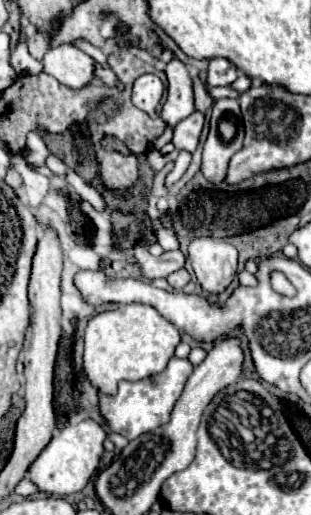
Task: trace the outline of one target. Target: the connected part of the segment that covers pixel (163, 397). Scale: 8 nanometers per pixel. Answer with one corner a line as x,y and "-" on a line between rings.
172,358
164,372
138,382
120,382
116,396
100,394
100,412
106,418
106,424
110,424
110,430
126,436
128,440
134,440
140,434
152,432
156,430
156,426
162,426
164,422
168,422
170,412
178,402
184,390
184,382
190,378
192,370
194,366
186,358
184,360

